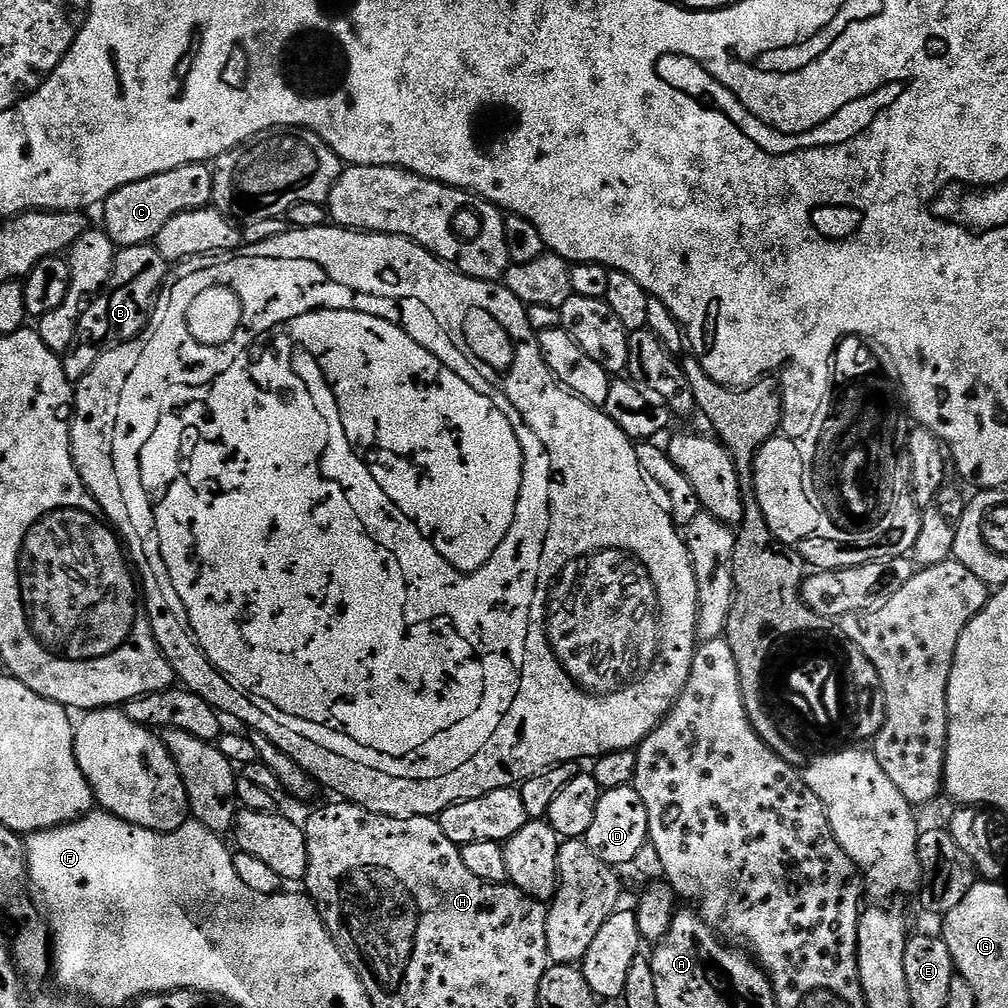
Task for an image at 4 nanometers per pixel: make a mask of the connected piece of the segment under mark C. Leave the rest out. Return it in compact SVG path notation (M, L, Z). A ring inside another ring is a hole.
M207 163L183 164L174 170L166 170L162 174L154 174L150 178L142 178L142 182L130 182L104 201L103 231L116 245L117 249L152 244L156 235L174 218L183 212L207 208L212 204L214 178L212 168Z

